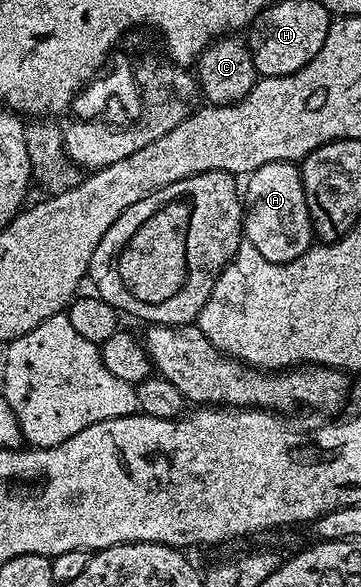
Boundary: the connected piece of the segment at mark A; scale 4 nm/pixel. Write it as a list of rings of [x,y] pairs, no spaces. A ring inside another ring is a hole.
[[[271,161],[247,174],[246,181],[248,181],[248,190],[246,188],[243,190],[242,201],[246,206],[243,236],[246,238],[247,244],[258,247],[262,259],[270,259],[270,263],[279,265],[285,265],[298,259],[306,250],[312,248],[314,244],[312,220],[310,211],[306,207],[306,195],[299,168],[290,161]]]

